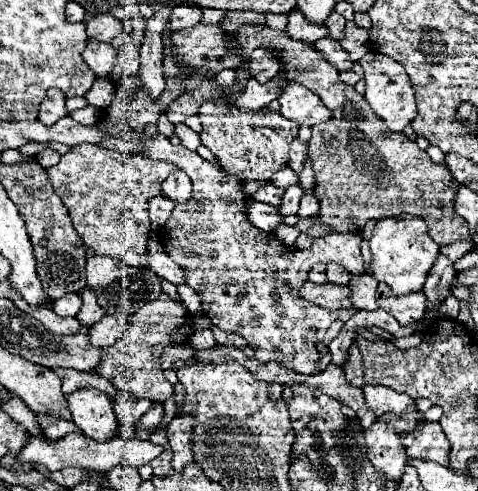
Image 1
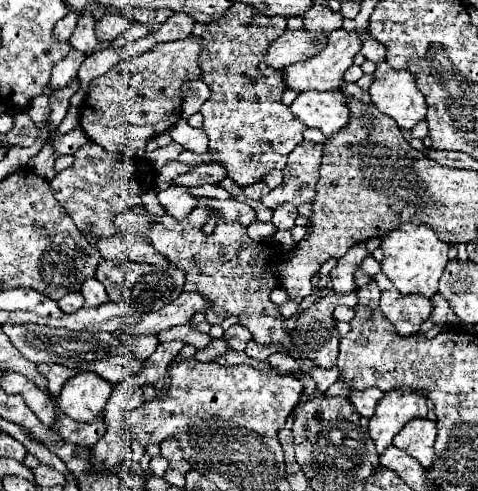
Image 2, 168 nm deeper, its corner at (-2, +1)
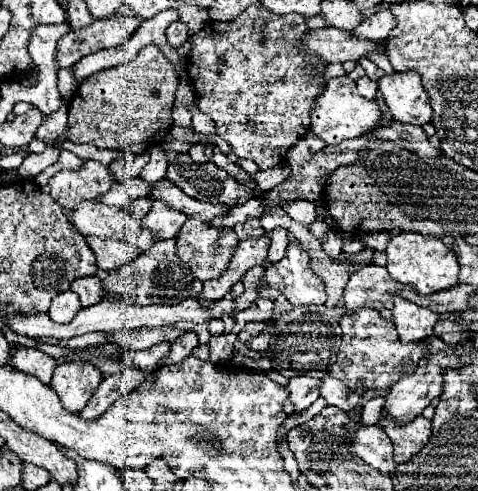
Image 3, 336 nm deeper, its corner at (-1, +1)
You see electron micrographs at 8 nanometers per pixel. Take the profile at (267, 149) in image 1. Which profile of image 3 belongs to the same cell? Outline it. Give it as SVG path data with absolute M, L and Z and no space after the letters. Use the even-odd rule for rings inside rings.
M250 5L234 21L206 23L192 35L194 51L188 57L188 77L198 95L198 109L210 115L216 123L216 135L224 139L238 159L252 159L258 169L270 169L286 161L286 151L308 133L310 105L320 95L320 81L326 65L310 61L298 49L298 37L306 29L306 17L288 13L274 15L262 5Z

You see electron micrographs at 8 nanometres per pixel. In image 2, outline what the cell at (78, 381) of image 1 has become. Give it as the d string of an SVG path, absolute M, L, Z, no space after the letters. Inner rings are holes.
M41 363L37 365L39 373L43 373L43 377L47 379L47 389L51 391L51 395L59 395L61 393L61 387L67 379L71 379L73 375L77 375L75 369L69 369L65 365L59 365L59 363Z

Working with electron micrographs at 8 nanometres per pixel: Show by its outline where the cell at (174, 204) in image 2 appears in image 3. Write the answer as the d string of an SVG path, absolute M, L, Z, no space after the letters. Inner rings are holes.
M154 201L152 209L148 211L148 215L142 219L142 225L146 225L148 229L152 229L156 233L158 239L172 239L180 225L186 221L186 215L172 209L168 203L164 201Z

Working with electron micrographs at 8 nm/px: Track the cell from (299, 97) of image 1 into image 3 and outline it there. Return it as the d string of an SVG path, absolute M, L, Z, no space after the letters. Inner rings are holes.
M346 75L330 79L328 89L318 95L312 111L310 111L310 131L318 137L322 137L328 145L338 145L344 139L360 137L366 131L380 125L382 111L374 99L366 99L356 91L356 83L348 79Z

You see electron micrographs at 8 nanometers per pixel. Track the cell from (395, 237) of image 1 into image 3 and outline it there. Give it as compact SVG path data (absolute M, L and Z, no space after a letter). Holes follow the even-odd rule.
M402 231L396 237L388 241L386 247L386 269L394 281L412 285L418 295L430 295L448 287L456 285L456 275L458 275L458 259L452 253L452 249L446 249L444 243L438 237L428 237L422 233L412 233L412 231Z

